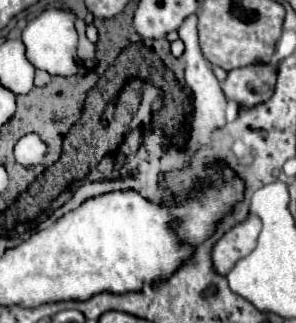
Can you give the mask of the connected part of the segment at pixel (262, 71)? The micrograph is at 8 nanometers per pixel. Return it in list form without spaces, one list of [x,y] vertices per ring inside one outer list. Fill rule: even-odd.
[[[258,64],[230,70],[222,82],[222,90],[228,98],[242,102],[242,106],[252,106],[264,102],[272,96],[276,80],[276,66]]]

